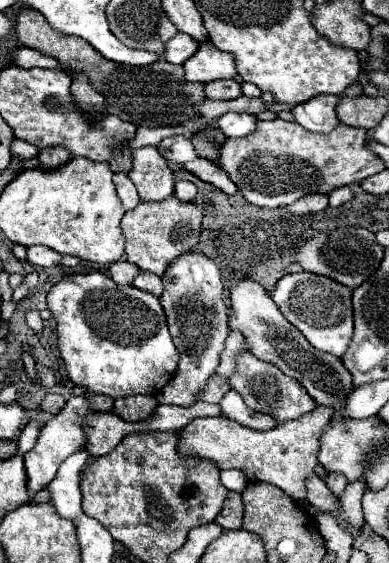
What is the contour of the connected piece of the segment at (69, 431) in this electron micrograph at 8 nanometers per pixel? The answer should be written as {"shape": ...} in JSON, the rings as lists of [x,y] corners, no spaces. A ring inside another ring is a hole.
{"shape":[[[72,396],[66,406],[60,410],[60,414],[56,418],[52,418],[40,432],[36,446],[24,456],[24,466],[26,466],[26,476],[28,476],[28,496],[34,498],[34,494],[42,488],[46,488],[46,484],[50,484],[50,480],[56,476],[60,464],[74,454],[76,450],[84,448],[86,444],[86,436],[82,432],[82,426],[78,424],[78,420],[86,414],[92,414],[92,410],[86,404],[84,396]]]}

